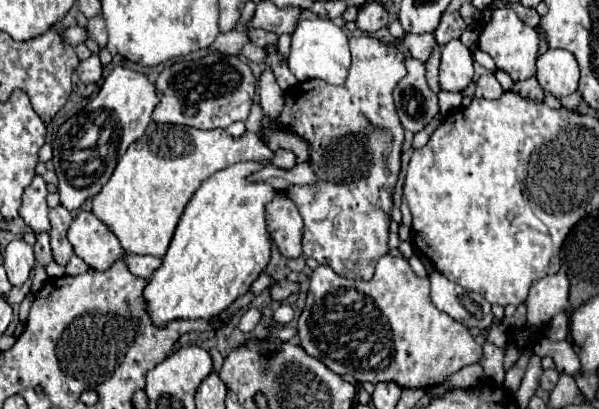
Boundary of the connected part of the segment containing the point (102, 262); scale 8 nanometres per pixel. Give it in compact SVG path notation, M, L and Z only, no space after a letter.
M78 212L68 228L74 254L94 270L108 270L124 250L118 238L92 212Z

